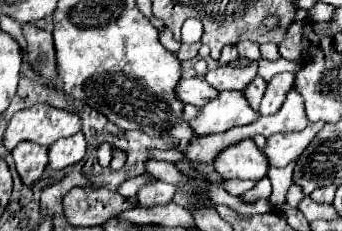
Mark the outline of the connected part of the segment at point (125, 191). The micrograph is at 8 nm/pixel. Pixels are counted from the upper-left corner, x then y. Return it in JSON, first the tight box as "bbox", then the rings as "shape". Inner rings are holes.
{"bbox":[117,173,153,197],"shape":[[[147,173],[147,175],[139,175],[139,177],[131,177],[129,181],[125,181],[125,183],[119,185],[117,193],[119,193],[121,197],[135,197],[137,191],[141,189],[141,185],[145,185],[147,181],[153,181],[153,177],[151,177],[149,173]]]}

